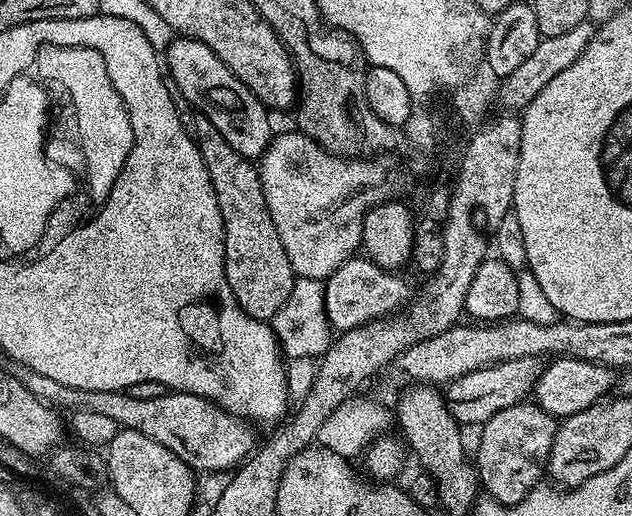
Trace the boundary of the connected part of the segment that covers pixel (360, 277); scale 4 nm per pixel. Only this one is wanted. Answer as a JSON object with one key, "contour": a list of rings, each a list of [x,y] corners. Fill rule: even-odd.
{"contour":[[[356,256],[341,264],[325,279],[325,308],[332,331],[342,332],[402,311],[413,291],[399,272],[383,270],[366,256]]]}

